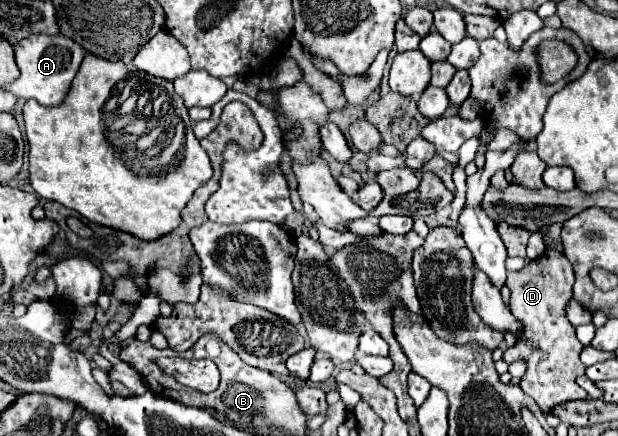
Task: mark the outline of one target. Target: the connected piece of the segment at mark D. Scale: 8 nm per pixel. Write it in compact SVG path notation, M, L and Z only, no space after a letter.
M548 248L542 256L528 260L518 272L508 272L506 286L510 288L510 312L522 324L522 336L514 346L506 348L502 360L512 364L516 360L526 362L526 374L520 380L522 392L536 400L542 412L550 412L552 406L584 400L586 392L576 384L578 376L584 376L586 366L580 362L582 344L576 338L574 326L566 318L566 306L572 300L574 270L560 250Z

